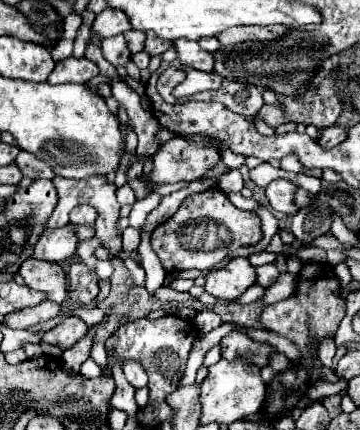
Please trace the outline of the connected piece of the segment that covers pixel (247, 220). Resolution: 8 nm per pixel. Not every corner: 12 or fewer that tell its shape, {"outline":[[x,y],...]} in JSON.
{"outline":[[218,189],[186,197],[150,235],[166,273],[214,269],[262,239]]}

